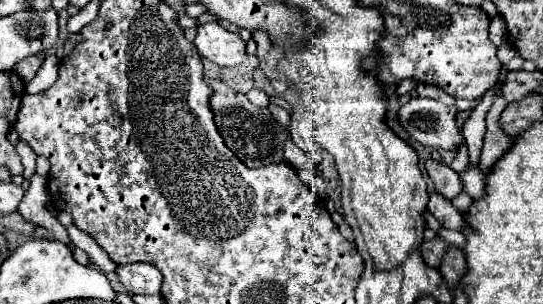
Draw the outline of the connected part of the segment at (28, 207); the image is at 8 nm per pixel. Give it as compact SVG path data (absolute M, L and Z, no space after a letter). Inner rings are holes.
M34 174L30 178L30 190L24 194L18 212L24 214L24 218L28 218L30 222L36 222L48 230L52 230L56 234L58 240L70 240L66 234L66 228L56 220L56 216L52 216L46 210L46 202L48 202L48 178Z

